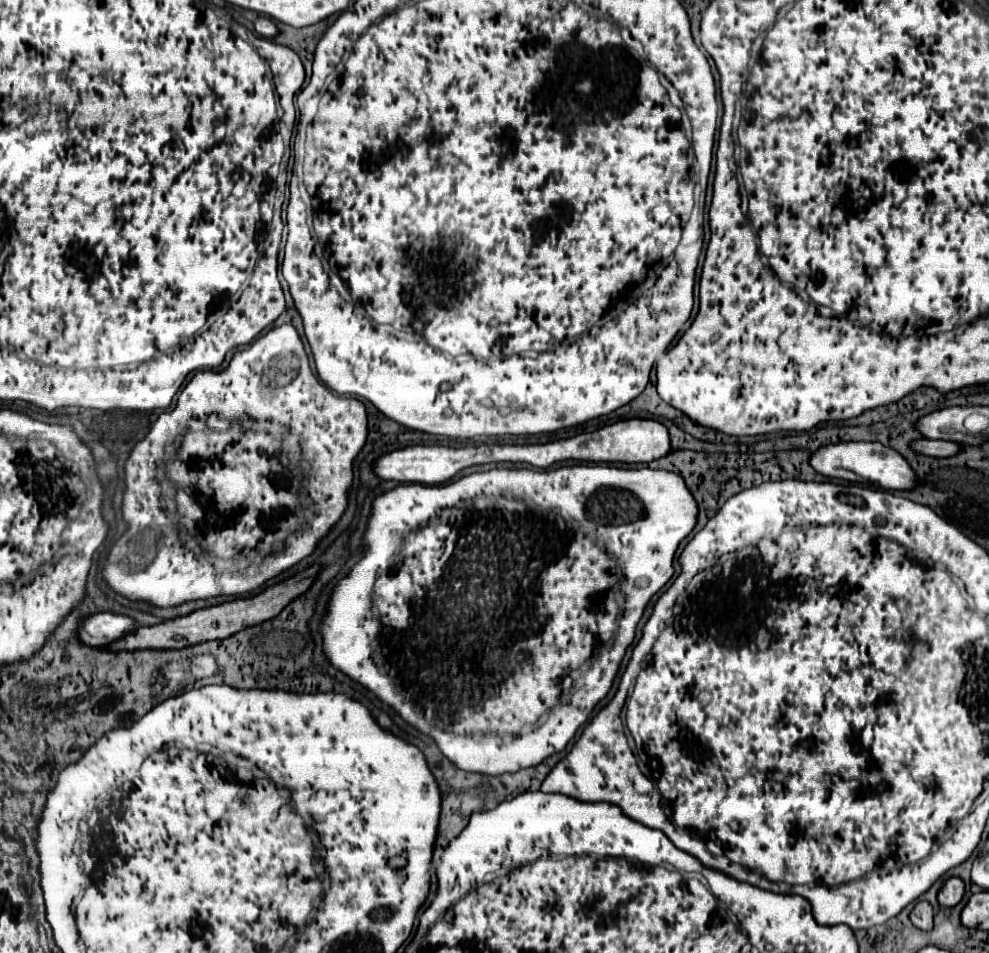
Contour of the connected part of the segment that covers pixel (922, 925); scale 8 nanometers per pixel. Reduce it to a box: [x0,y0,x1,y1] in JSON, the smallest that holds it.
[910,900,934,930]

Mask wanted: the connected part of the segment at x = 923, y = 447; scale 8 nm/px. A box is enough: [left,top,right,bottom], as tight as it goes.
[912,440,962,458]

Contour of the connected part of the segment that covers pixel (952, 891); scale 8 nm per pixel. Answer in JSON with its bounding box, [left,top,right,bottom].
[938,878,964,906]

